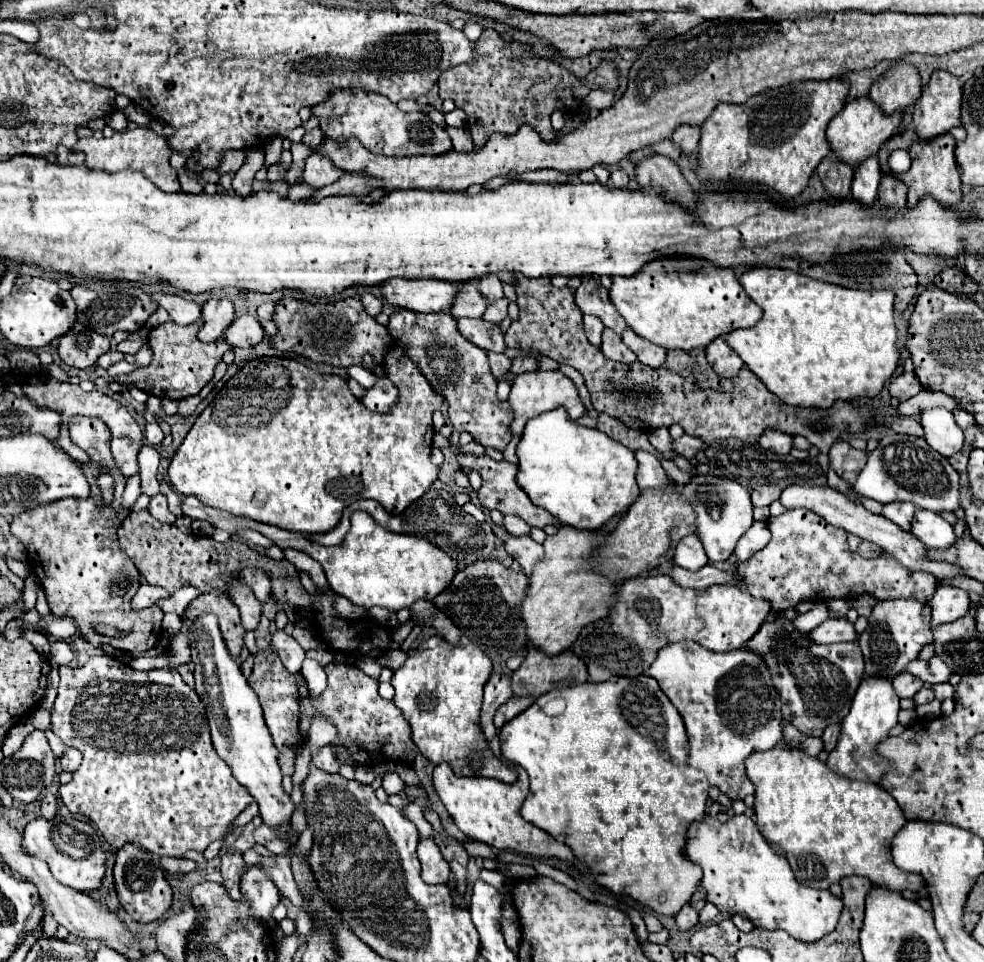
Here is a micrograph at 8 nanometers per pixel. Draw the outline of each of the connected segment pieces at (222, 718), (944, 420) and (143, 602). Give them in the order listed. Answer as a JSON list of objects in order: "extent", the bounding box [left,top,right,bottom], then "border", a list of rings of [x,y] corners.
[{"extent":[187,613,293,837],"border":[[[205,613],[203,617],[197,617],[187,629],[187,637],[191,643],[191,661],[195,667],[195,691],[207,711],[213,747],[217,749],[221,759],[225,759],[225,763],[233,769],[235,779],[245,785],[253,799],[259,803],[263,823],[279,827],[277,835],[287,837],[291,829],[285,829],[285,823],[293,813],[293,803],[281,787],[281,769],[277,765],[279,751],[273,745],[271,733],[263,721],[263,711],[257,695],[249,687],[239,663],[231,657],[223,641],[217,615]]]},{"extent":[921,409,963,457],"border":[[[929,409],[921,413],[925,441],[943,457],[963,451],[963,431],[955,423],[953,413],[947,409]]]},{"extent":[131,583,169,609],"border":[[[143,583],[143,585],[139,587],[139,591],[135,593],[131,605],[133,605],[133,609],[145,609],[145,607],[155,605],[157,599],[167,597],[167,595],[169,595],[169,593],[167,593],[165,589],[161,589],[161,587],[153,587],[153,585],[149,585],[149,583]]]}]

